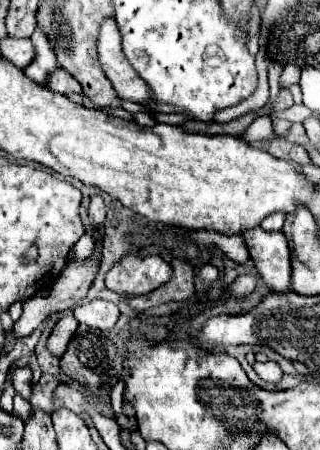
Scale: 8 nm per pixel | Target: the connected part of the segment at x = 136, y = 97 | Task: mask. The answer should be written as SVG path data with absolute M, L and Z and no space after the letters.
M113 18L101 22L97 36L97 56L107 80L117 90L119 98L137 104L149 102L149 88L145 86L145 82L141 82L141 78L137 78L137 72L131 70L129 62L121 54L121 34Z

